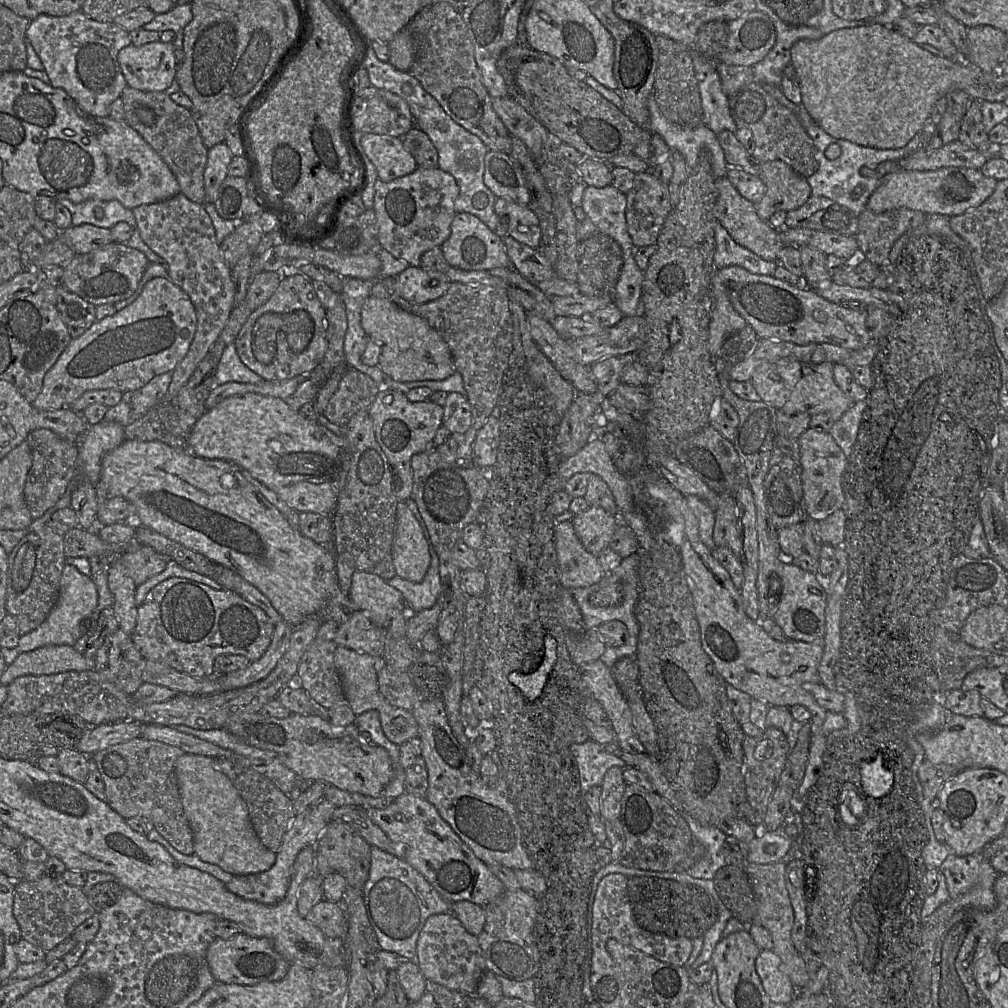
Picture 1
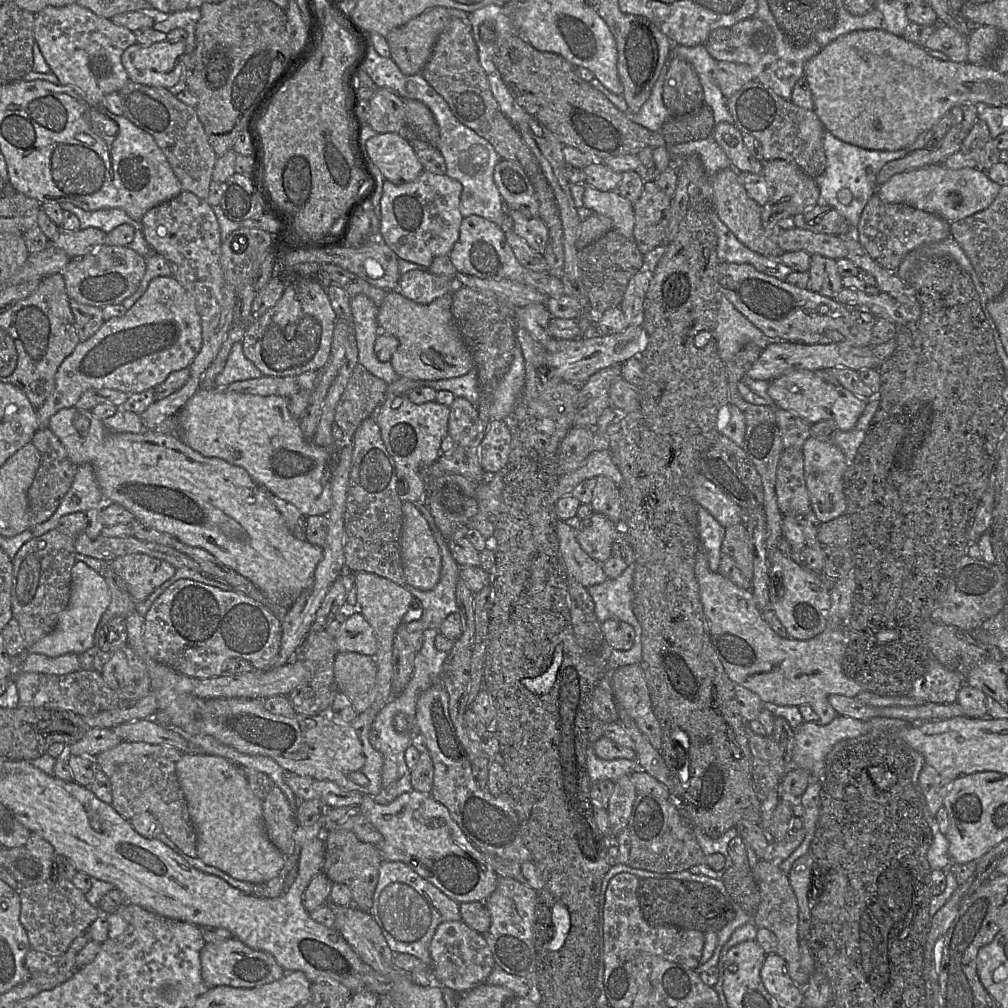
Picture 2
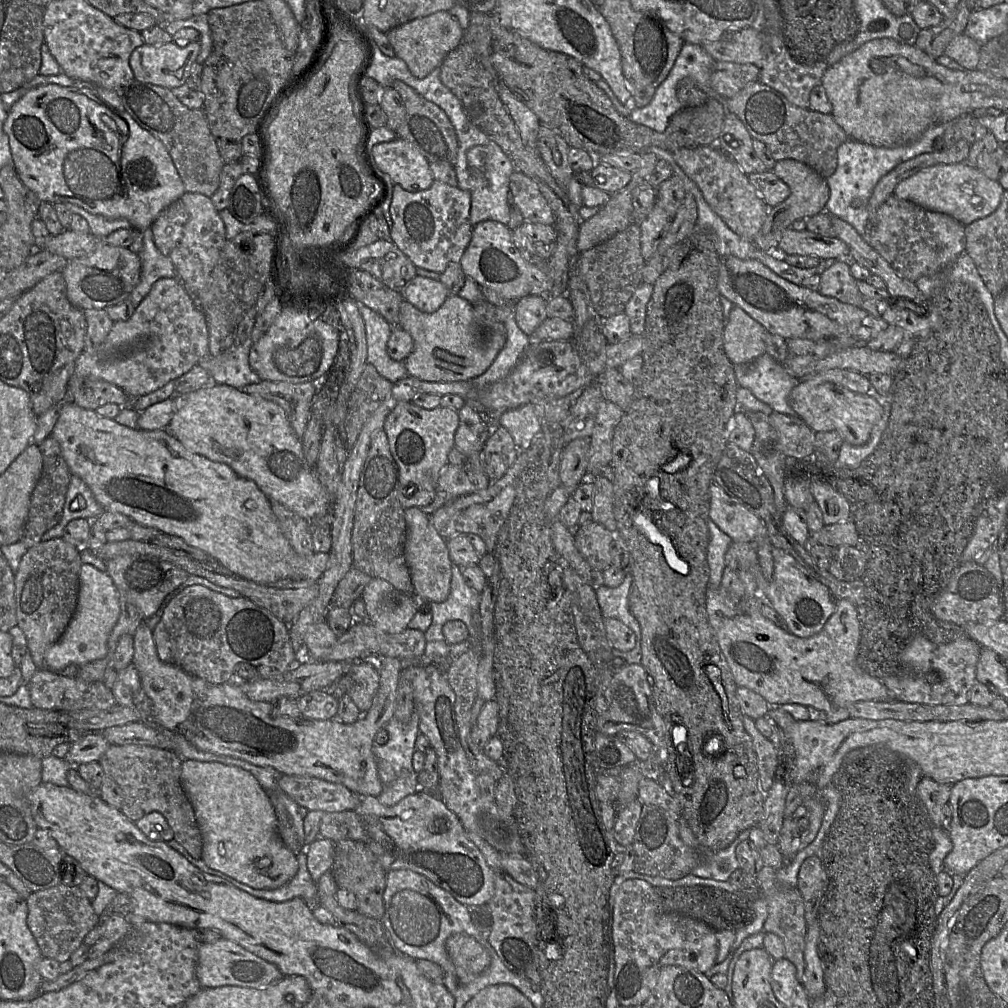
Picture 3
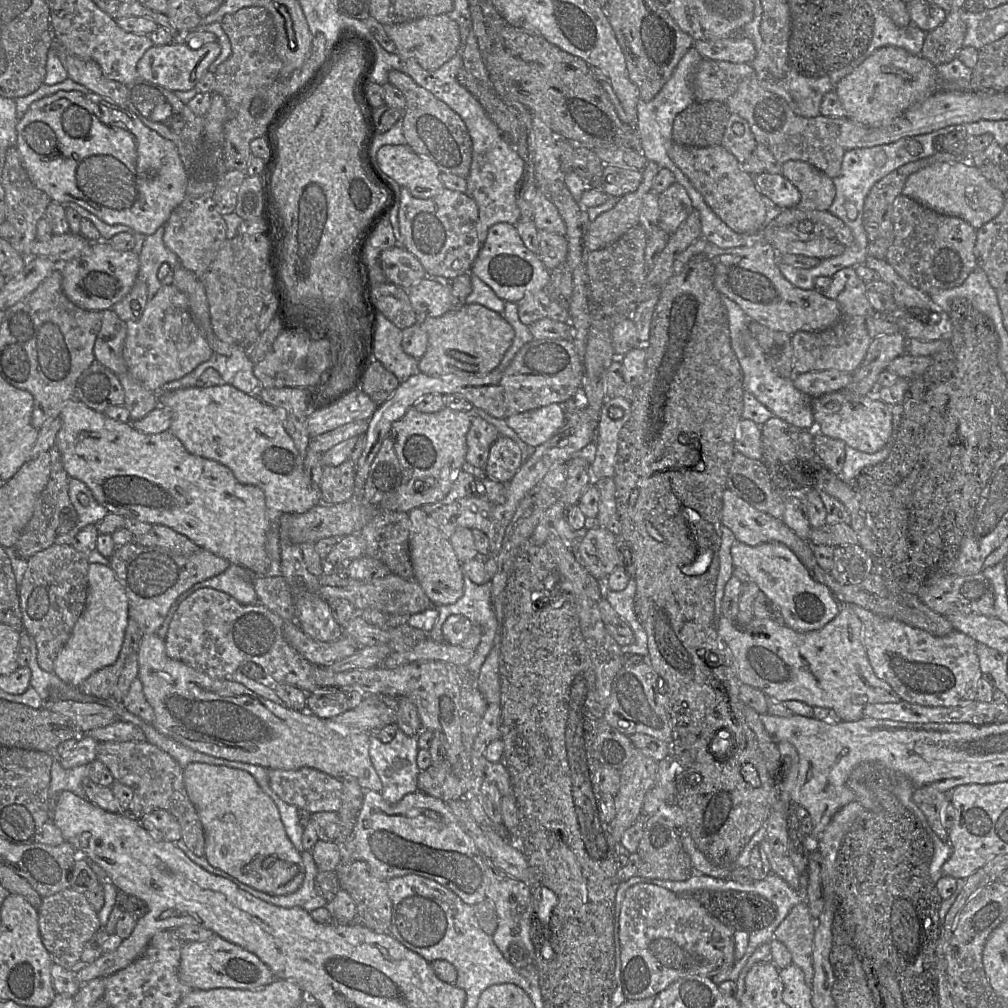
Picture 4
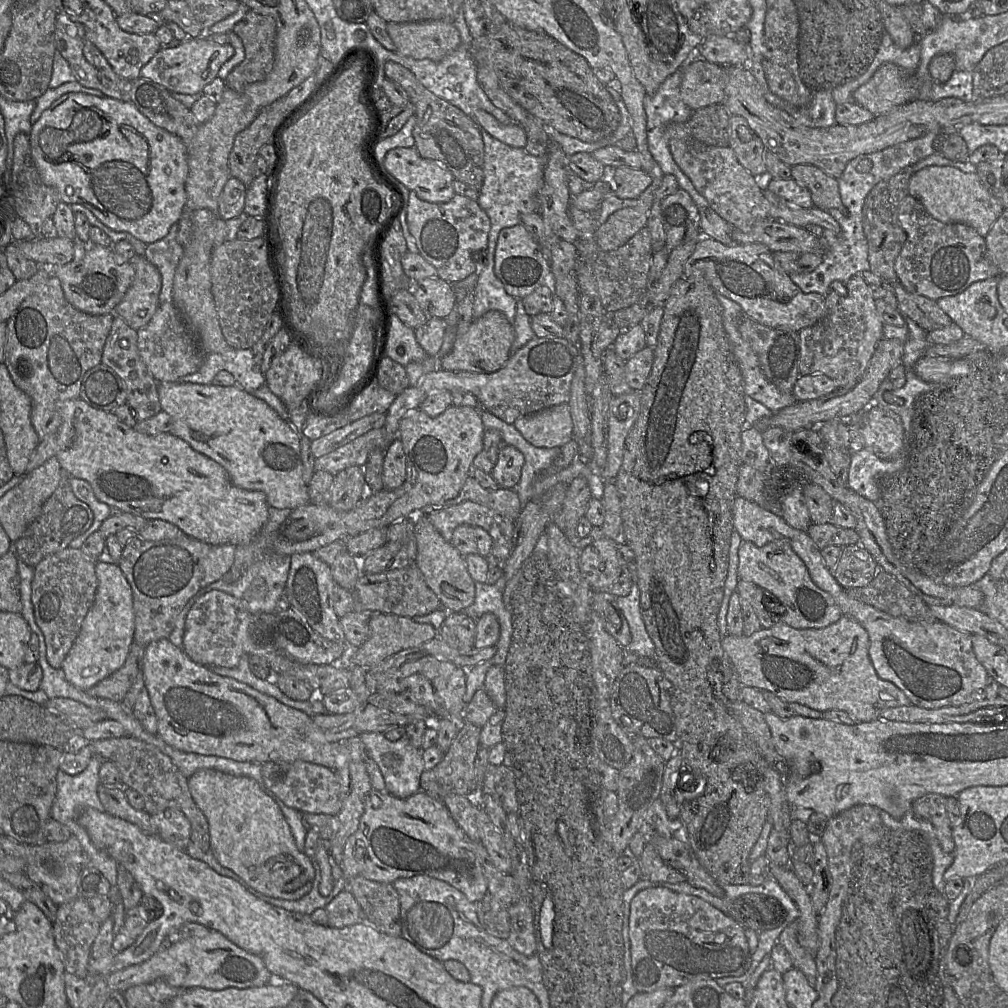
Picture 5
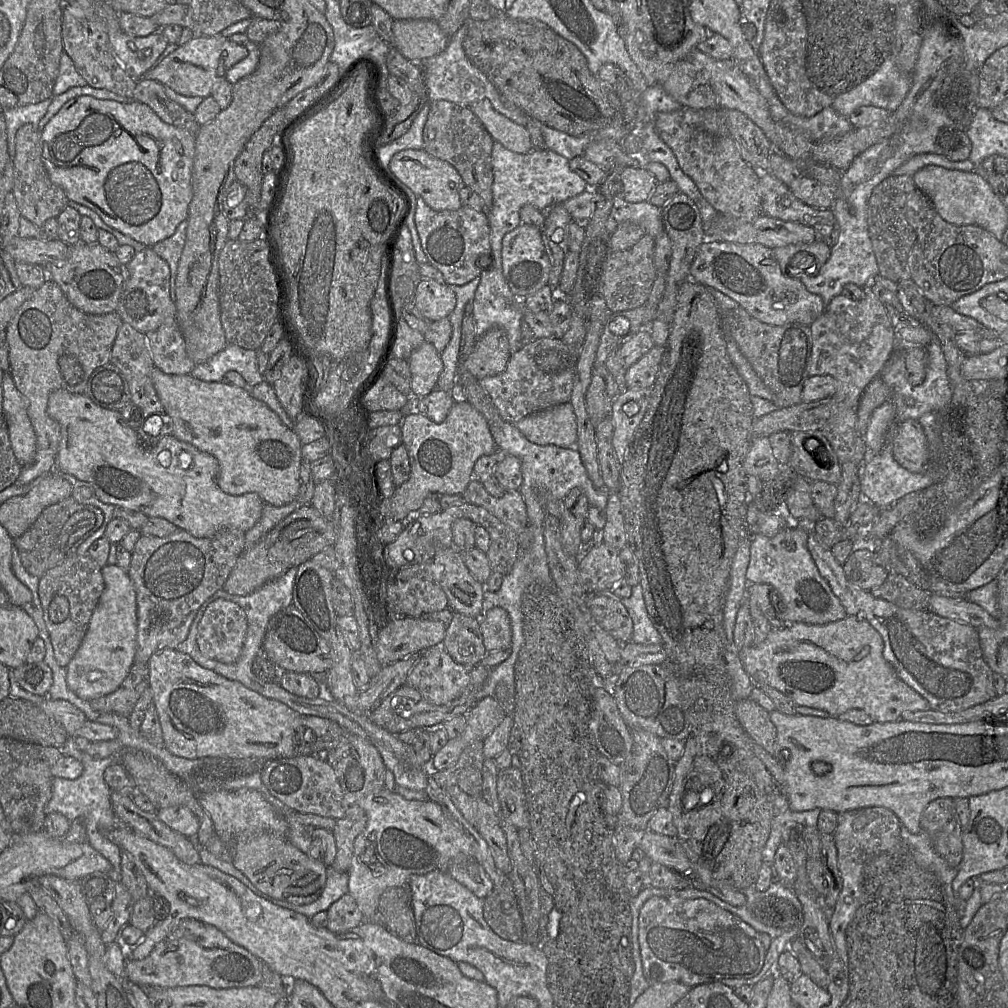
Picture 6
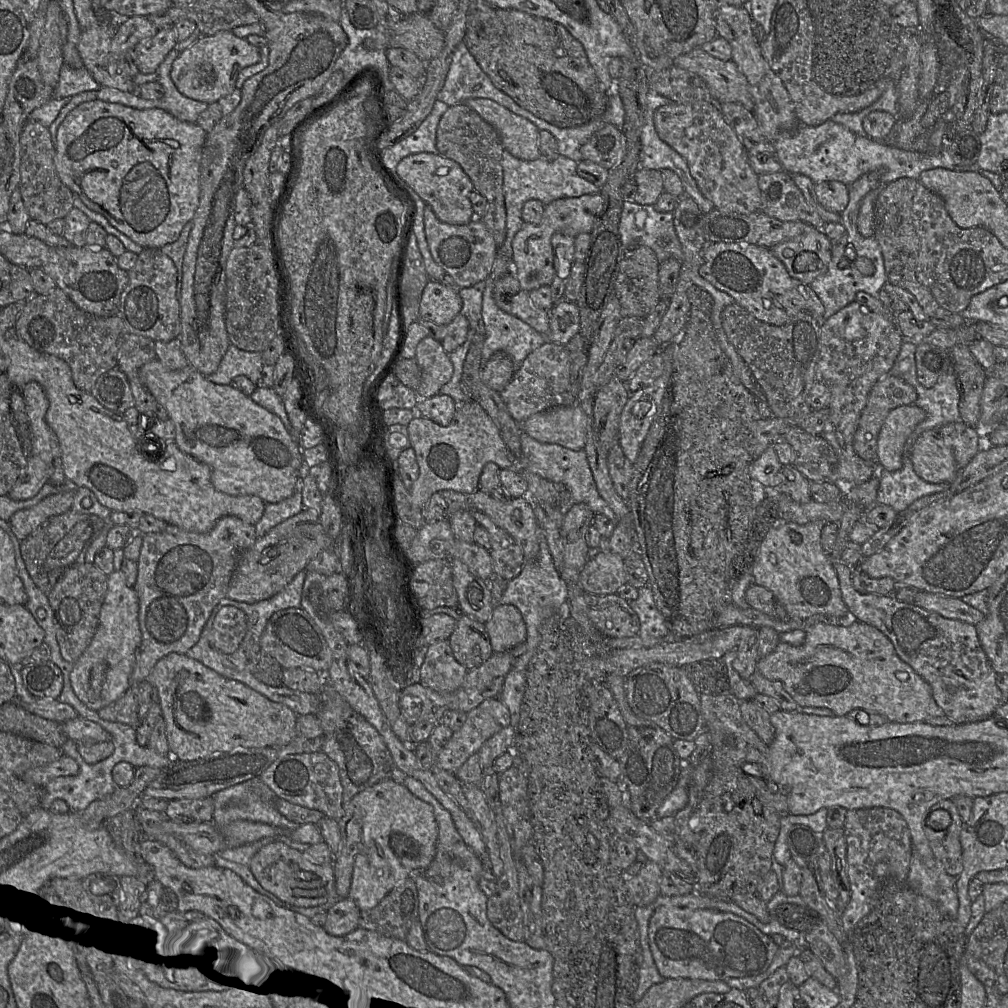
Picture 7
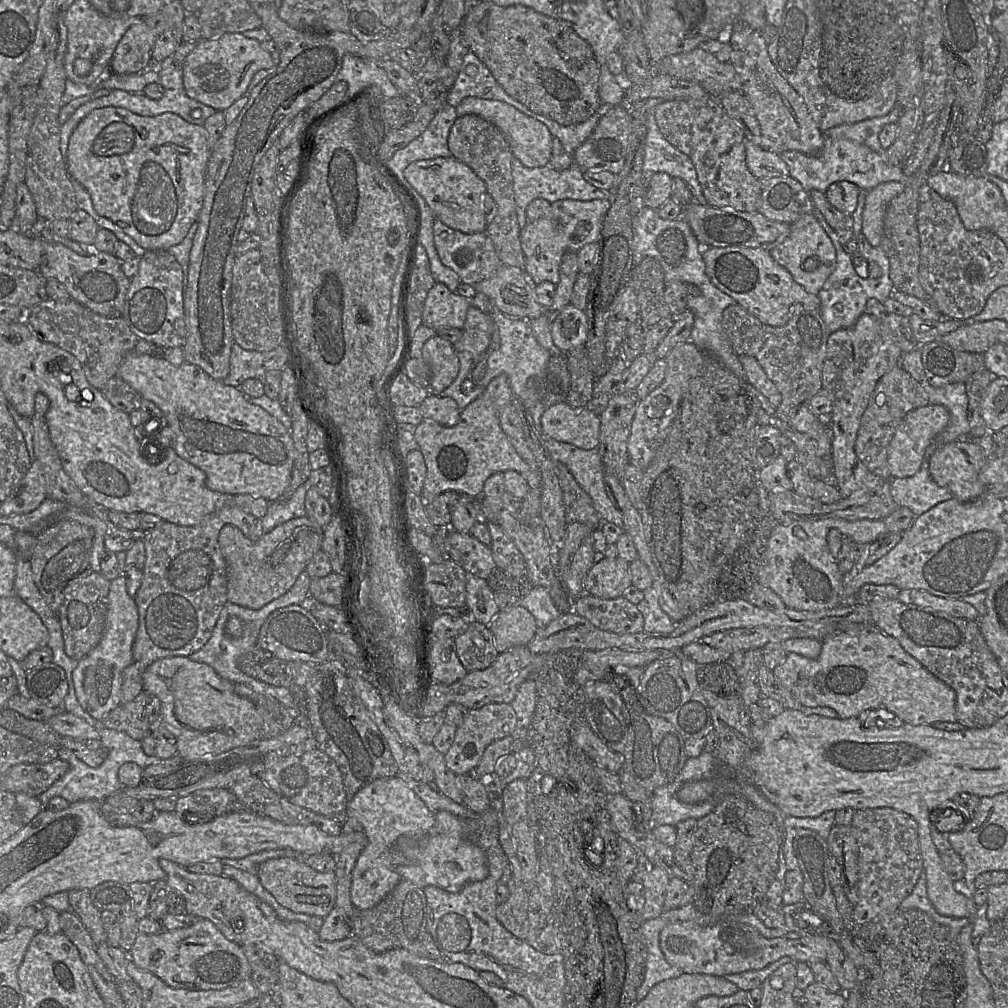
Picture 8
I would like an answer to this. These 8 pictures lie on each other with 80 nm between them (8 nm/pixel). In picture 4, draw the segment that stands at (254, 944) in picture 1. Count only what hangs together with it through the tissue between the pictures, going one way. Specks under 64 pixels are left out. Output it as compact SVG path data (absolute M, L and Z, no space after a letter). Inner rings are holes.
M214 934L203 942L183 942L178 976L193 989L215 988L259 989L268 985L274 975L254 953Z

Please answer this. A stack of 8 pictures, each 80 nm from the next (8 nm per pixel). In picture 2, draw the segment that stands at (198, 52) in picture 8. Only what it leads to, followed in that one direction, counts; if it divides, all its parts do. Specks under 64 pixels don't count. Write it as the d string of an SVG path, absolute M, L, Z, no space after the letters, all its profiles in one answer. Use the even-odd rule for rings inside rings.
M185 42L134 44L123 52L121 60L129 81L169 89L186 77L184 53Z

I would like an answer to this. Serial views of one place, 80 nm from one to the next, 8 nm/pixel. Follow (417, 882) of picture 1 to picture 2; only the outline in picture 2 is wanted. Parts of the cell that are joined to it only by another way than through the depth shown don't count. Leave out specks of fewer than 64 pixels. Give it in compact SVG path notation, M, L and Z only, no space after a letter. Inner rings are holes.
M382 860L369 914L380 927L394 953L415 956L432 968L429 945L439 924L461 921L459 903L453 901L430 882L402 862Z

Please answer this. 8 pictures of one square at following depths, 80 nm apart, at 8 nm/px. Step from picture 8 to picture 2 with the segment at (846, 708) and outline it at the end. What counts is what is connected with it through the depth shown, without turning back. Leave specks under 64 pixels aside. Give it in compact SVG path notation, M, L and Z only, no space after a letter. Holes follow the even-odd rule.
M699 548L696 555L695 575L699 584L700 598L705 617L708 622L712 646L723 664L729 678L739 686L757 694L761 701L777 706L810 706L818 715L821 725L829 724L838 714L828 701L831 695L857 697L863 692L861 686L843 671L842 663L847 647L847 623L852 613L852 598L856 589L856 580L852 570L850 573L835 581L830 588L832 605L828 613L826 629L809 640L783 638L776 634L765 622L762 612L758 609L751 590L745 590L719 572L713 572L708 565L706 553Z

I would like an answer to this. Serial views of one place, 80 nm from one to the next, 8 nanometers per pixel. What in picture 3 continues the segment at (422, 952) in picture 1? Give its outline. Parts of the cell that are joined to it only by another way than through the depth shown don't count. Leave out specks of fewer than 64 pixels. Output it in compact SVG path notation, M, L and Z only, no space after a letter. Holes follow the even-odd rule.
M465 933L448 937L445 949L455 967L459 982L463 984L484 972L491 962L491 956L483 945Z

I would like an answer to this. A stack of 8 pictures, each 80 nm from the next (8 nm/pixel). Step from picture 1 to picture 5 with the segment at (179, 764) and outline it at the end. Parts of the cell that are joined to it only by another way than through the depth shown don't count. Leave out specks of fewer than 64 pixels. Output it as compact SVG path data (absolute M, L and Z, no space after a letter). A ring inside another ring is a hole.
M200 769L187 782L195 804L208 821L210 851L222 866L273 898L299 900L311 890L316 874L313 863L297 849L281 809L256 780Z

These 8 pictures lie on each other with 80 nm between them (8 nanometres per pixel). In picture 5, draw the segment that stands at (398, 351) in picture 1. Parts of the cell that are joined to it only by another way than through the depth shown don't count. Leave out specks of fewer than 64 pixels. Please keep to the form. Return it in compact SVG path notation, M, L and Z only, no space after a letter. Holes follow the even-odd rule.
M488 311L480 318L473 320L464 334L457 335L452 350L440 359L440 369L482 374L496 372L511 357L514 338L514 327L505 316L498 311Z

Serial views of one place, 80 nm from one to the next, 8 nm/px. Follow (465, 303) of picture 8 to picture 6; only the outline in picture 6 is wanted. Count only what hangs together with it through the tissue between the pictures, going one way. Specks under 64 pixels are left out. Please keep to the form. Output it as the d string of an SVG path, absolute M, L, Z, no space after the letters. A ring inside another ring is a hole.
M422 279L416 287L414 305L423 317L435 322L451 315L456 306L456 295L447 284Z

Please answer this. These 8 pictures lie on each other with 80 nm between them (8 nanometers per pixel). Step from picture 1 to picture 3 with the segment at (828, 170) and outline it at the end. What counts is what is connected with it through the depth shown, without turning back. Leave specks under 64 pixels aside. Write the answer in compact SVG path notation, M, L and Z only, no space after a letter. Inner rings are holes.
M939 123L926 129L922 135L910 144L895 148L876 147L852 139L845 141L837 149L837 169L828 178L830 198L826 210L832 216L839 217L862 235L868 229L868 201L877 182L898 164L920 154L934 151L934 139L942 135L949 123Z

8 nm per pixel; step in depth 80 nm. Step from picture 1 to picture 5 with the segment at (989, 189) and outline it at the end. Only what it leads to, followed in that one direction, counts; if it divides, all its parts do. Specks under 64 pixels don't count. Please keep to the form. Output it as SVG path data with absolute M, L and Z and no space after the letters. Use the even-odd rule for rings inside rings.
M932 165L914 172L909 180L908 193L918 199L937 220L969 225L983 237L1005 209L987 190L975 171L962 171L950 166Z

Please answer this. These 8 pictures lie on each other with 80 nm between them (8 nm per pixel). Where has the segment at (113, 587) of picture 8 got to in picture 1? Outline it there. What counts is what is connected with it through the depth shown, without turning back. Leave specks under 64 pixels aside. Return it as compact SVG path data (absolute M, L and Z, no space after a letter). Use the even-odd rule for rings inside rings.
M66 564L61 576L60 596L47 619L33 631L21 635L17 647L20 654L29 652L47 645L69 645L75 643L83 636L85 622L91 618L98 605L98 591L90 576L79 572L77 568Z

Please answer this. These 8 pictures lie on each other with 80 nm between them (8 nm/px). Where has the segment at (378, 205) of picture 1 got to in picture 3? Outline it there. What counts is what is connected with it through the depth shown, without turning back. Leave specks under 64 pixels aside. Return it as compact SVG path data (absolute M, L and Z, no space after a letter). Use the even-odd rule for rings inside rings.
M434 181L430 188L409 192L394 184L389 205L390 240L416 267L442 273L452 263L459 263L472 236L471 195L468 191Z

